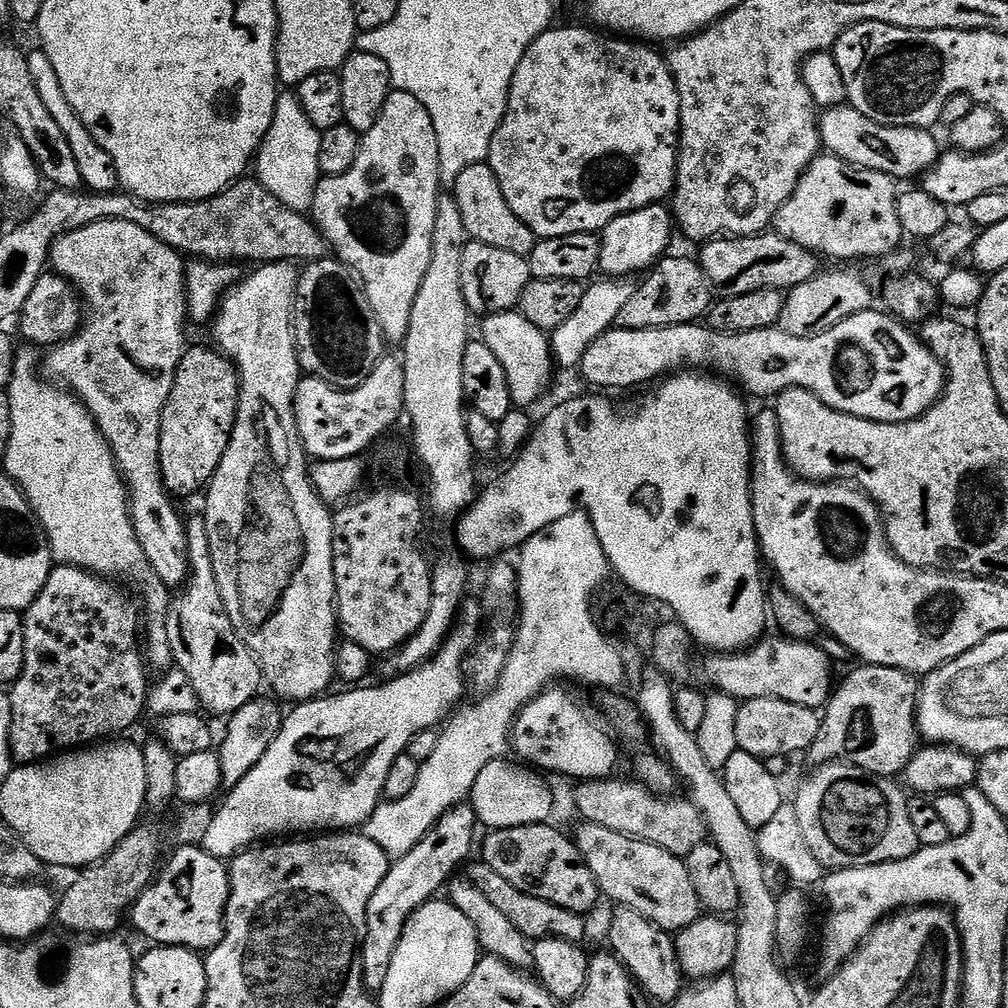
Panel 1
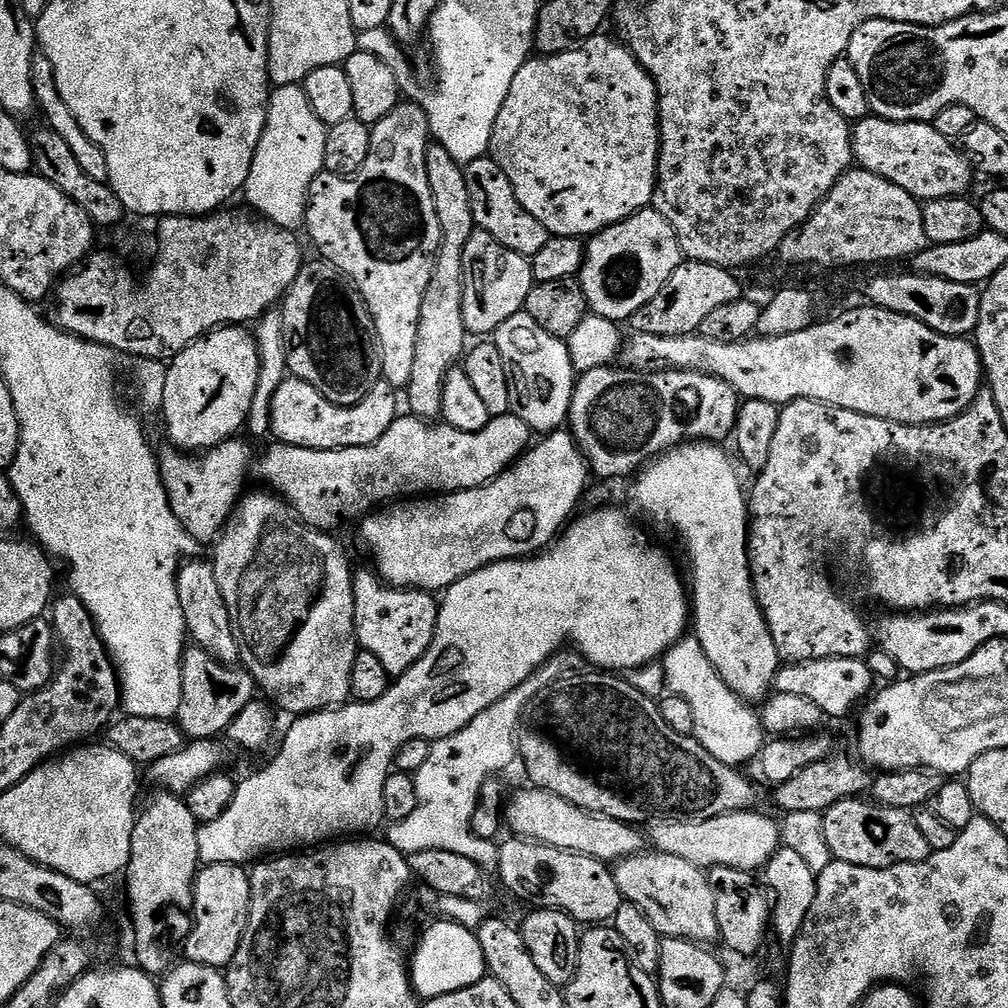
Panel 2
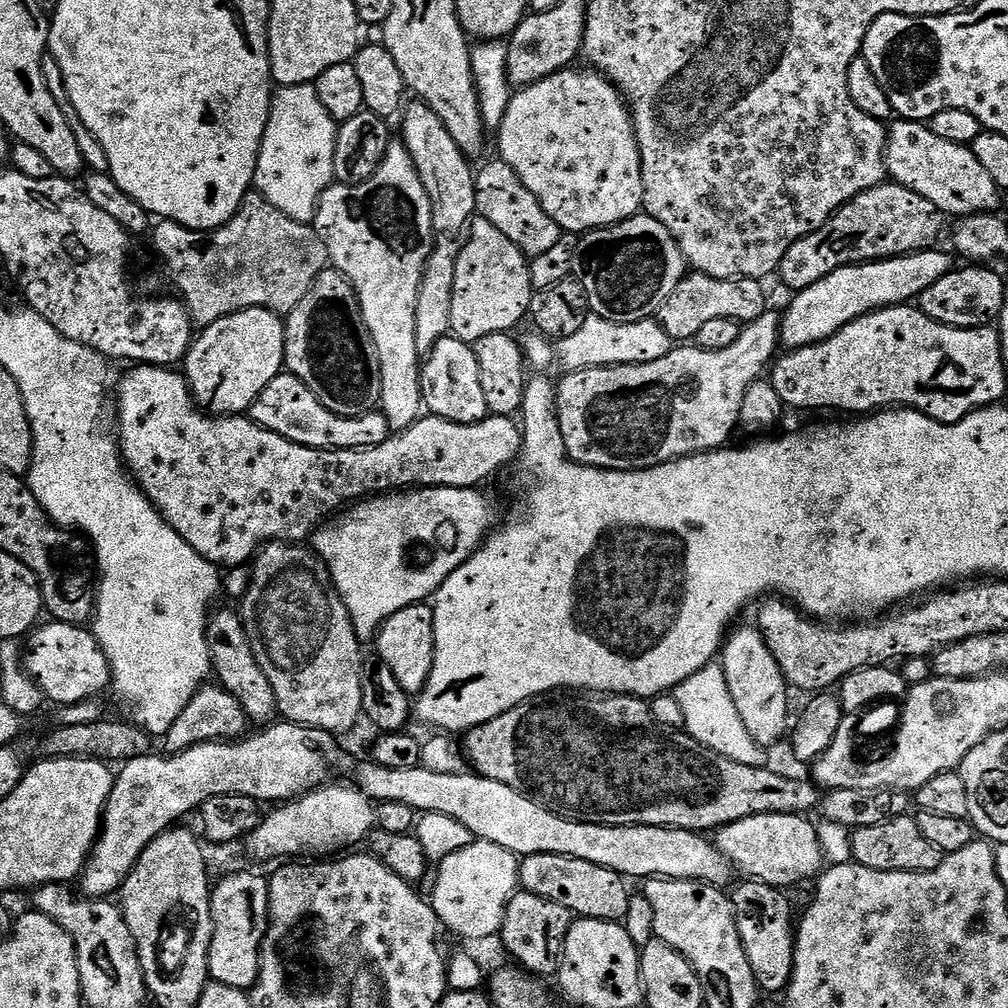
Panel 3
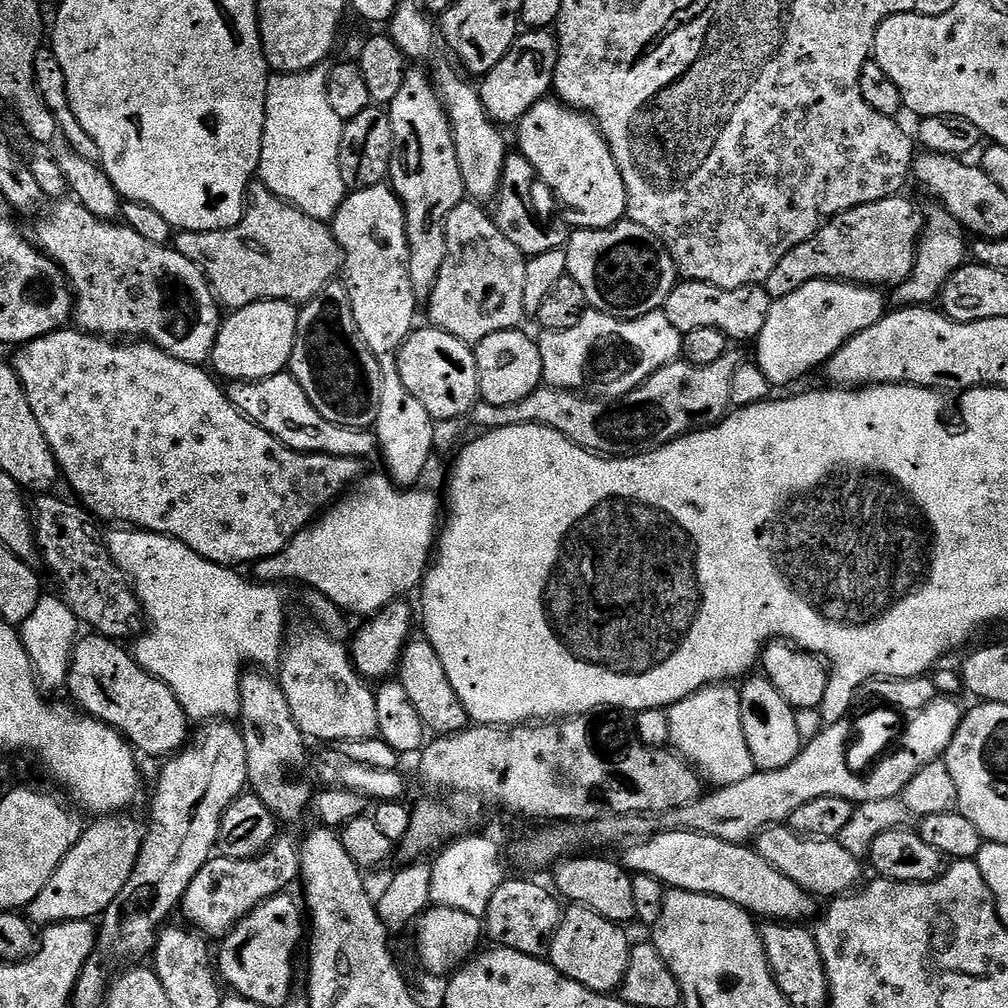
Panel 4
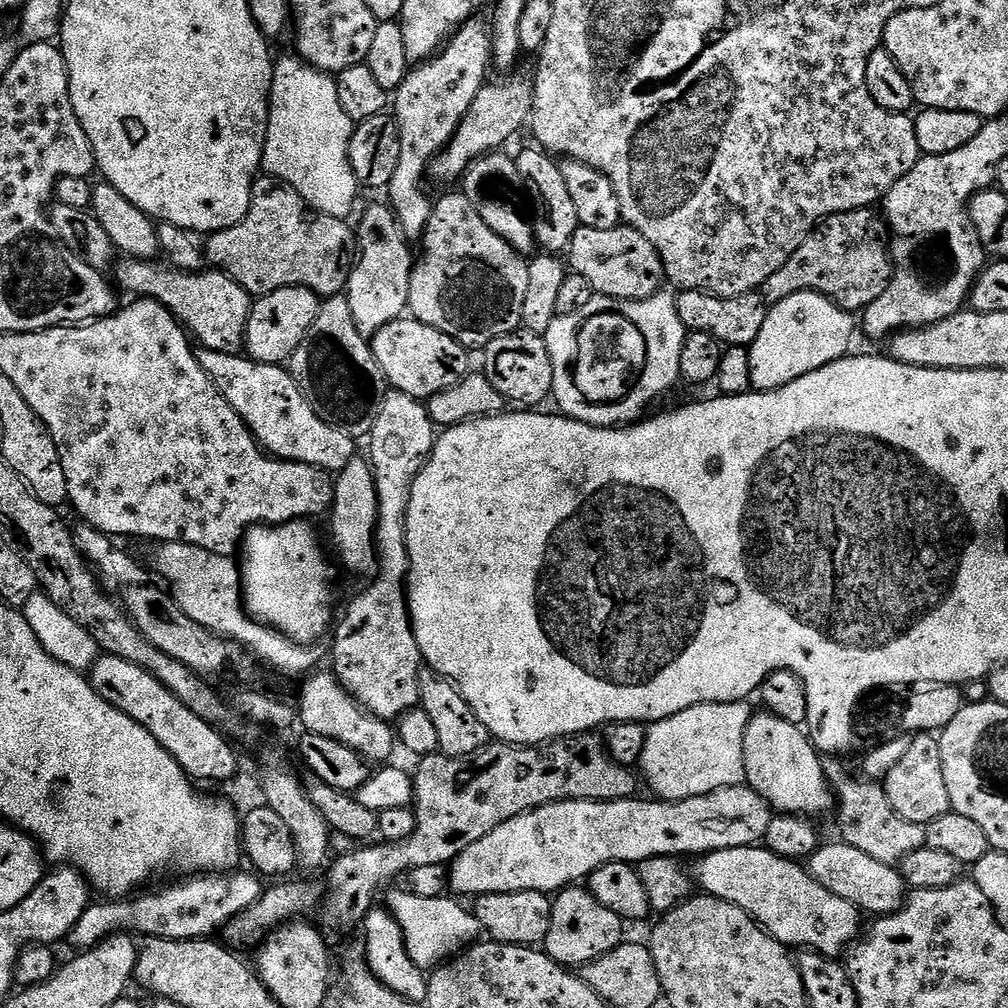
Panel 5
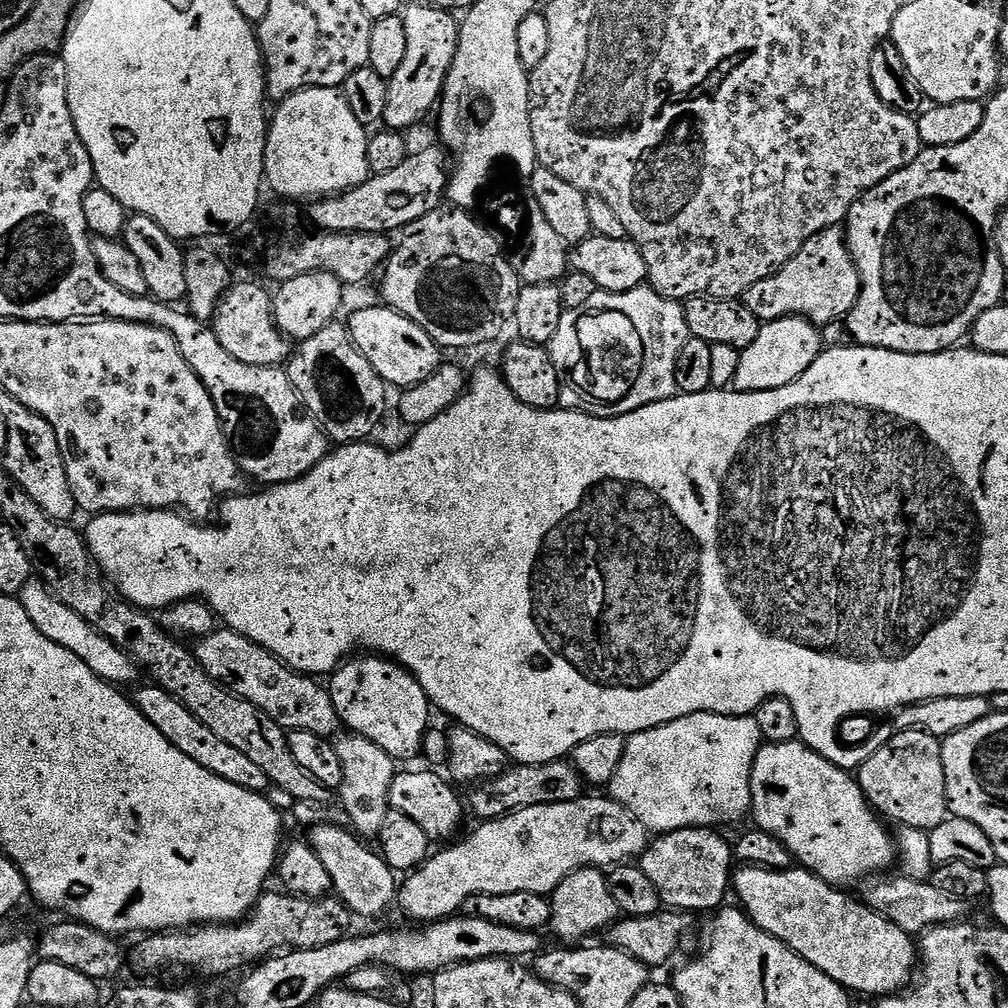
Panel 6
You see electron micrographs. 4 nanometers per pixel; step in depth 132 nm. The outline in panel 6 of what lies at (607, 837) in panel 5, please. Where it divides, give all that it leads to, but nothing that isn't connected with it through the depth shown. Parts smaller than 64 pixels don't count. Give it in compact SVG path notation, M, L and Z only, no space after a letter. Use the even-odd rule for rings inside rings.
M585 794L578 800L520 808L517 812L508 812L497 820L483 821L476 826L480 828L474 829L465 840L457 839L451 846L441 847L444 848L441 852L433 851L419 869L405 879L409 880L404 880L399 885L398 908L412 920L447 920L463 909L466 898L474 898L478 894L525 892L548 896L579 868L608 870L638 858L650 843L648 829L642 826L642 822L638 822L638 818L634 818L634 814L630 814L630 810L626 810L607 795L604 796Z

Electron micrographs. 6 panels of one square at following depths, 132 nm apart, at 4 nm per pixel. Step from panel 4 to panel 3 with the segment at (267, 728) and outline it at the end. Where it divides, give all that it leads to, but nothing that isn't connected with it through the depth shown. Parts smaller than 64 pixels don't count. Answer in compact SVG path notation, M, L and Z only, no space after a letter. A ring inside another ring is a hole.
M224 608L213 611L208 618L208 649L212 659L212 670L220 687L225 688L242 706L249 721L256 726L267 726L277 719L274 686L270 686L266 674L262 674L262 666L258 666L258 658L254 658L252 643L244 629L244 621L239 611Z

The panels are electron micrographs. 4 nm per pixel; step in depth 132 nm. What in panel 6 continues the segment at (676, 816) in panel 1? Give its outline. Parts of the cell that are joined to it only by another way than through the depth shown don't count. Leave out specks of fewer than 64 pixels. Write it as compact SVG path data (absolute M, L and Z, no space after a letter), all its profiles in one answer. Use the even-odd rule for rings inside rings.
M896 874L893 880L876 878L863 885L862 899L868 907L878 914L886 916L894 926L898 926L909 936L916 938L929 928L937 928L940 924L954 924L968 912L969 905L962 900L952 900L950 894L938 890L930 882L912 881L910 878Z

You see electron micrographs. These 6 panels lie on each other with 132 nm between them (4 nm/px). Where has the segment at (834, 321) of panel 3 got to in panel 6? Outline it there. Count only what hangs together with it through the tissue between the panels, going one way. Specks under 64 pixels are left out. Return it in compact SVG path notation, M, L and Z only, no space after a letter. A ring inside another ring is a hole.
M787 316L781 320L761 323L758 338L754 338L754 342L750 342L750 346L740 353L738 374L734 378L732 388L738 392L765 392L766 390L778 390L782 386L794 382L820 356L822 351L820 332L821 329L817 325L811 324L803 316Z

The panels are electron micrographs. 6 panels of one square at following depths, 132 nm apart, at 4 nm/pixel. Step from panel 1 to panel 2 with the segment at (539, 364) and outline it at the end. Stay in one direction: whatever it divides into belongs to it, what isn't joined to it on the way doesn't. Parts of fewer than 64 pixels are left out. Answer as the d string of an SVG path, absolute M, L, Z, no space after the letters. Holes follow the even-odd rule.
M526 311L514 314L514 318L506 318L494 334L494 343L508 367L513 389L517 393L532 392L532 404L528 400L513 403L511 415L522 418L533 433L557 431L568 419L578 379L567 343L554 334L546 334L546 330L542 330L542 326L538 326Z

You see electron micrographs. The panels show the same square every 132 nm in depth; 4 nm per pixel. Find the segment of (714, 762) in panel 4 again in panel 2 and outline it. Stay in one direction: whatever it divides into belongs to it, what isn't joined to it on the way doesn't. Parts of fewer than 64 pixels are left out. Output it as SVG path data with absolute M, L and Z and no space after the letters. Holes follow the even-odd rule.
M685 635L672 645L669 652L662 657L664 665L664 682L667 691L674 696L686 698L690 702L690 710L694 714L694 730L692 735L718 762L729 764L739 769L740 764L748 764L757 759L766 743L766 733L760 722L760 712L748 701L742 699L714 670L710 658L702 650L695 635Z

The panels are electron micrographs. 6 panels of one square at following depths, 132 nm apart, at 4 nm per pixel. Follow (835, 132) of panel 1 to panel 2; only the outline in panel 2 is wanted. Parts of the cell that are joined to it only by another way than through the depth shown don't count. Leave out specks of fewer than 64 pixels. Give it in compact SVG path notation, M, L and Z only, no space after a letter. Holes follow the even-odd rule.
M868 115L852 129L852 154L863 171L878 174L894 182L894 186L902 186L902 190L921 202L964 196L974 177L967 155L953 141L942 138L931 123L919 120L897 124L895 120Z

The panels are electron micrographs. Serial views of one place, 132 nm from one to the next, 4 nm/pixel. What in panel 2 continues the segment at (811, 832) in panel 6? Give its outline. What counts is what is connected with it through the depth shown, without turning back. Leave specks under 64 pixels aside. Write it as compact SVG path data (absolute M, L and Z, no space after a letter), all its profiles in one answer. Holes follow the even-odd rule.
M689 442L681 444L678 448L670 449L663 456L656 457L651 464L647 465L631 481L631 483L633 482L632 504L646 519L661 520L666 527L673 528L684 539L684 548L688 551L689 562L692 563L692 580L690 576L690 624L694 629L695 638L702 646L706 658L710 658L714 670L718 670L722 682L726 682L726 686L730 686L730 690L734 690L734 694L738 694L742 699L748 701L749 704L760 706L773 695L776 676L780 673L782 661L778 654L778 646L774 646L774 638L770 634L770 626L758 606L758 598L754 594L754 586L752 585L752 565L748 558L748 521L750 517L748 515L746 488L740 485L740 476L736 473L736 468L732 465L731 458L720 448L723 447L716 442Z

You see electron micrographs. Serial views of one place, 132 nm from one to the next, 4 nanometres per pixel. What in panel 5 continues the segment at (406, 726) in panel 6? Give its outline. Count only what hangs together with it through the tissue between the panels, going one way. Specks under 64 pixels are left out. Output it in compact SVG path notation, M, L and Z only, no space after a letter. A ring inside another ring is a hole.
M395 390L388 391L382 398L378 422L374 422L374 430L367 441L367 455L370 457L378 502L378 571L371 577L372 585L349 602L344 617L341 620L339 617L331 637L330 660L336 663L336 679L364 711L389 722L399 721L400 717L420 703L422 657L414 638L412 619L408 617L406 591L408 569L412 566L408 553L406 518L414 478L418 478L431 458L437 435L438 429L421 401Z

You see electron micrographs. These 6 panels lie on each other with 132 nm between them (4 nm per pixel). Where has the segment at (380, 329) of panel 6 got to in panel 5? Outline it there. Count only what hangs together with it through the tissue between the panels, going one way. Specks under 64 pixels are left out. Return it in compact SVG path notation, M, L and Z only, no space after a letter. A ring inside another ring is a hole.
M401 318L382 326L382 330L371 336L370 343L374 358L389 385L421 402L438 394L438 390L454 386L470 371L469 349L450 338L450 334L442 334L434 330L434 326L426 326L411 318Z

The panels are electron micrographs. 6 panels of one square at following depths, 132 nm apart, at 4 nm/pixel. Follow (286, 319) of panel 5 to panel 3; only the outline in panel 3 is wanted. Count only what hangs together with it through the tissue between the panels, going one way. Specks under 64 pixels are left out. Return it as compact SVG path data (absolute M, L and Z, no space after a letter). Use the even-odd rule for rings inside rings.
M243 308L241 312L218 318L218 322L207 325L201 331L204 333L193 339L192 347L182 361L182 372L192 389L192 397L203 411L214 416L238 416L251 409L258 394L285 371L284 325L279 312L271 312L269 308Z

